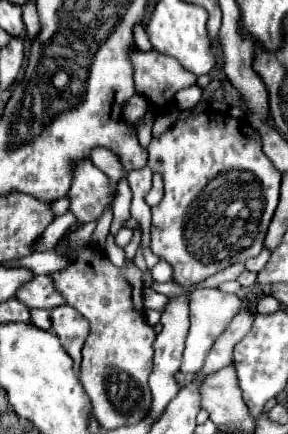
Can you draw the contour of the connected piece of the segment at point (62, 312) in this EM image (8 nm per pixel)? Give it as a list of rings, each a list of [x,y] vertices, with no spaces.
[[[64,305],[52,311],[52,331],[58,335],[66,353],[74,359],[74,369],[80,369],[80,349],[88,337],[88,321],[76,309]]]

